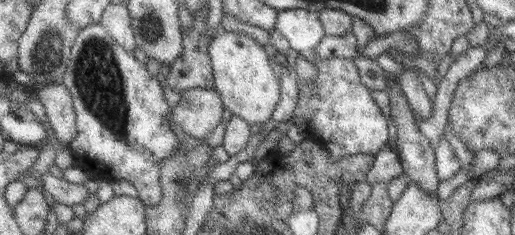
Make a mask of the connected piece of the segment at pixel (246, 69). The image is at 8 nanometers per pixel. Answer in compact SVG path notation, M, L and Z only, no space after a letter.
M219 31L210 42L215 90L220 93L225 109L233 116L242 117L250 125L266 123L280 102L280 83L272 69L271 57L253 36L241 32Z

